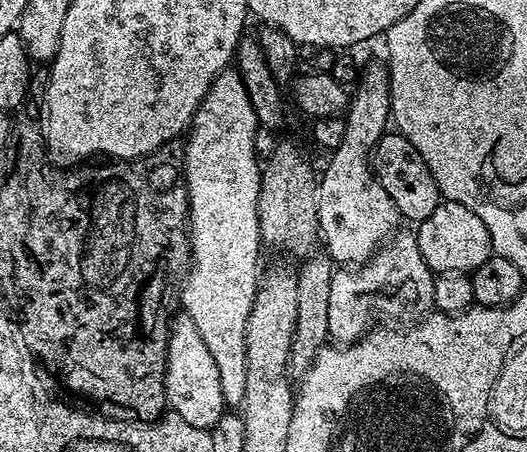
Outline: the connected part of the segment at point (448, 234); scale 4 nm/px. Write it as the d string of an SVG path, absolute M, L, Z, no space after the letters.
M442 200L441 205L435 207L435 211L431 211L431 215L427 215L427 219L419 222L415 232L419 251L423 255L427 267L432 269L434 274L459 271L471 275L481 264L487 263L489 257L494 256L491 235L487 235L487 227L484 225L483 219L479 219L479 215L475 215L475 211L471 211L471 207L463 207L463 203Z

